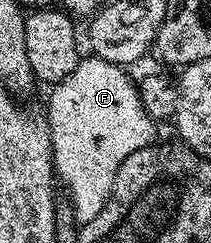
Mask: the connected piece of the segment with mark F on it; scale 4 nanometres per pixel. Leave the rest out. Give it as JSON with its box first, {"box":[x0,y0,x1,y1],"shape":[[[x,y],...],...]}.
{"box":[49,54,155,222],"shape":[[[89,54],[77,63],[75,70],[63,78],[63,82],[52,85],[49,96],[49,133],[53,143],[53,166],[56,175],[65,183],[69,191],[69,200],[73,203],[73,216],[77,222],[95,218],[99,210],[107,202],[110,190],[113,189],[115,174],[123,160],[135,150],[143,150],[143,146],[154,143],[153,128],[155,121],[149,117],[143,102],[137,93],[137,84],[128,76],[126,69],[120,64],[112,64],[106,60]]]}

